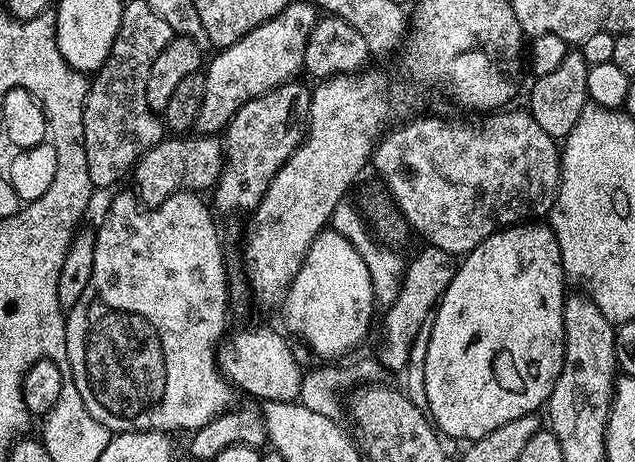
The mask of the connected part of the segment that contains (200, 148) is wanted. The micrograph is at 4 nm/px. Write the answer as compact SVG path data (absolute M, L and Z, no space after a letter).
M193 135L184 141L169 141L163 139L153 145L137 165L133 166L134 181L142 188L140 197L143 202L150 205L158 204L166 196L175 191L203 191L209 190L222 174L224 164L224 145L214 135Z

